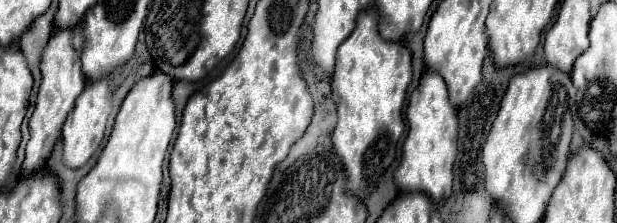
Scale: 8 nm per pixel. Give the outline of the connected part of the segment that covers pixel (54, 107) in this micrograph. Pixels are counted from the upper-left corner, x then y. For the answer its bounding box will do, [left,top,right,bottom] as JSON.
[23,26,85,176]

